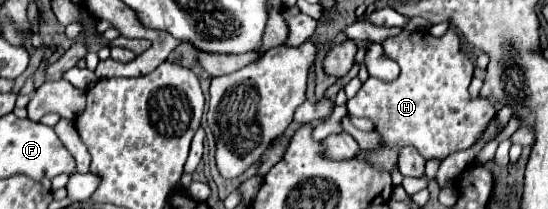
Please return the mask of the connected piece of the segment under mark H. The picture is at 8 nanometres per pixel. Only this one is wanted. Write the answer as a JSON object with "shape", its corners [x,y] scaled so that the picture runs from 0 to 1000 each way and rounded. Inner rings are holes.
{"shape":[[[818,139],[810,177],[788,177],[781,148],[741,148],[697,206],[701,254],[730,311],[726,388],[704,397],[672,378],[661,426],[635,474],[635,541],[668,550],[693,646],[693,703],[653,722],[646,761],[672,770],[682,809],[715,828],[734,703],[752,694],[774,761],[810,761],[828,722],[861,703],[887,589],[901,560],[891,474],[861,474],[854,407],[861,388],[865,301],[839,244],[836,167]]]}

